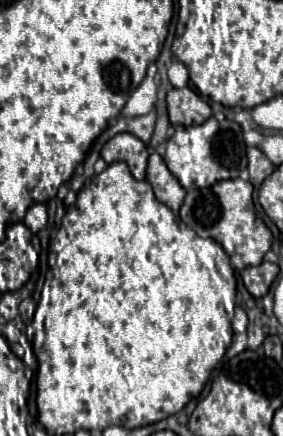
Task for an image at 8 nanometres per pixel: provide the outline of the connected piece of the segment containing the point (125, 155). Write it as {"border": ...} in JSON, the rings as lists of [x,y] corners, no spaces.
{"border":[[[117,134],[113,136],[101,150],[101,158],[111,162],[125,162],[131,170],[131,174],[137,180],[145,180],[145,168],[147,168],[147,146],[133,134]]]}

